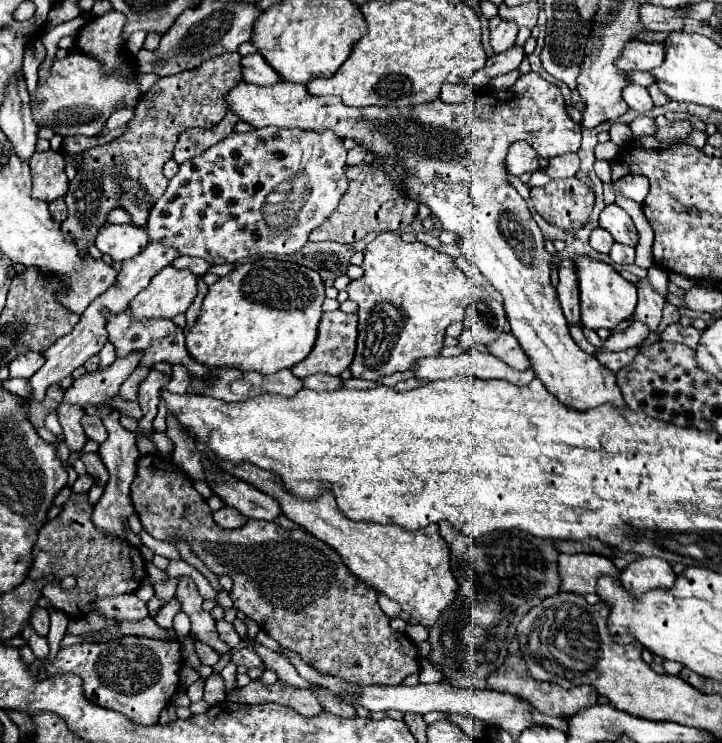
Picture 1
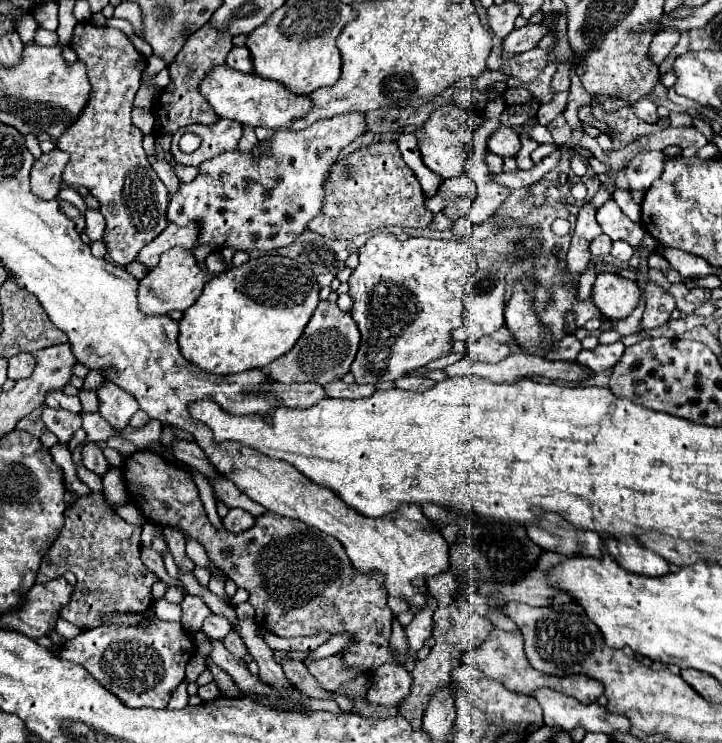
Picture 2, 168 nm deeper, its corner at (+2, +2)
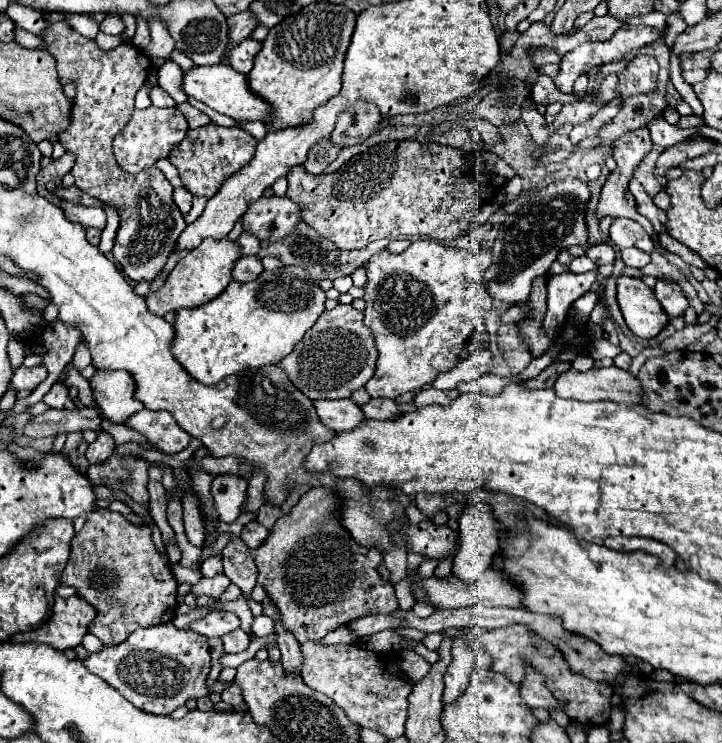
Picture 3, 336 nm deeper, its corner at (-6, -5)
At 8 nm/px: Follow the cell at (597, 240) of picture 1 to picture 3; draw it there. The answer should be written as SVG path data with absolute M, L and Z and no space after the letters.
M596 244L596 246L592 246L592 248L586 252L586 256L588 256L590 260L594 260L598 266L614 264L614 260L616 260L616 252L614 252L614 248L612 248L610 244Z

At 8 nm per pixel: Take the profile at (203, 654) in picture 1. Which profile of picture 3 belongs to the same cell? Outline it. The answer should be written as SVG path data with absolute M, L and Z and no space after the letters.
M230 682L222 692L224 692L224 694L222 694L222 700L224 700L226 704L230 704L234 710L236 710L236 708L240 708L240 706L244 706L242 690L240 690L240 686L238 686L238 684Z

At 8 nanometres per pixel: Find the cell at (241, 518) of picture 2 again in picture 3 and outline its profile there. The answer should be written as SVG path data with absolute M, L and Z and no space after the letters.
M252 520L252 522L248 522L246 526L244 526L244 530L242 530L242 534L240 534L240 538L242 538L242 542L246 544L246 546L250 546L250 548L256 548L258 544L262 544L262 540L268 536L268 528L264 528L260 522L256 522L256 520Z

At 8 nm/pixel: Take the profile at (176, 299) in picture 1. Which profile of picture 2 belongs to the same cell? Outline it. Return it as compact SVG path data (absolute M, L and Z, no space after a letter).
M174 247L174 249L166 251L160 257L160 263L154 269L150 269L148 275L140 281L140 287L138 287L140 309L146 315L166 315L174 309L186 311L190 305L196 303L196 299L200 297L208 279L210 279L210 273L200 269L198 261L190 249Z

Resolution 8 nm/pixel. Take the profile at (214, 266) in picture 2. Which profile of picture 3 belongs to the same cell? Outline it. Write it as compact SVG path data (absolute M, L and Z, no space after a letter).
M242 256L236 260L232 268L232 278L236 282L250 282L256 280L260 272L262 272L262 264L258 256Z

